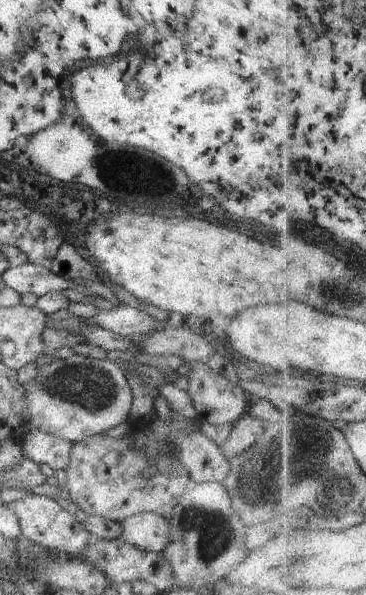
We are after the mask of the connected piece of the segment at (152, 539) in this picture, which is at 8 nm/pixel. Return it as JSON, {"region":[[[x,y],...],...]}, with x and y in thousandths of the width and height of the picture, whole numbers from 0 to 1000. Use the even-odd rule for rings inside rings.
{"region":[[[374,862],[331,879],[331,904],[396,928],[443,929],[456,923],[462,872],[426,862]]]}

